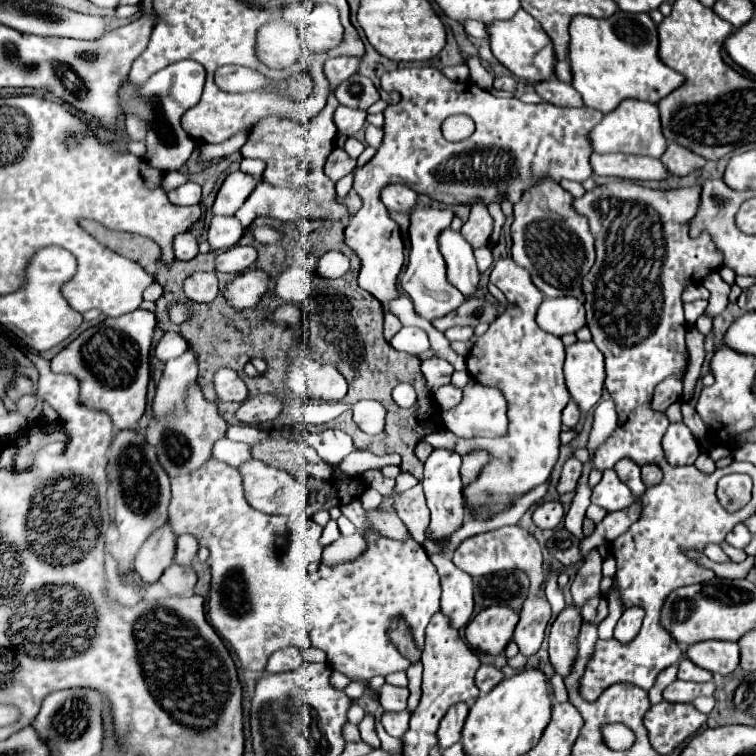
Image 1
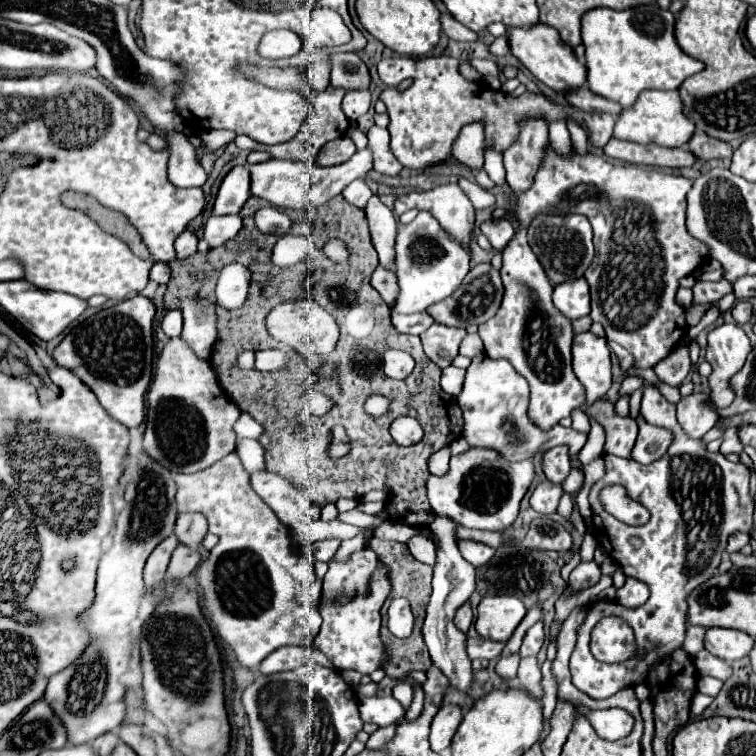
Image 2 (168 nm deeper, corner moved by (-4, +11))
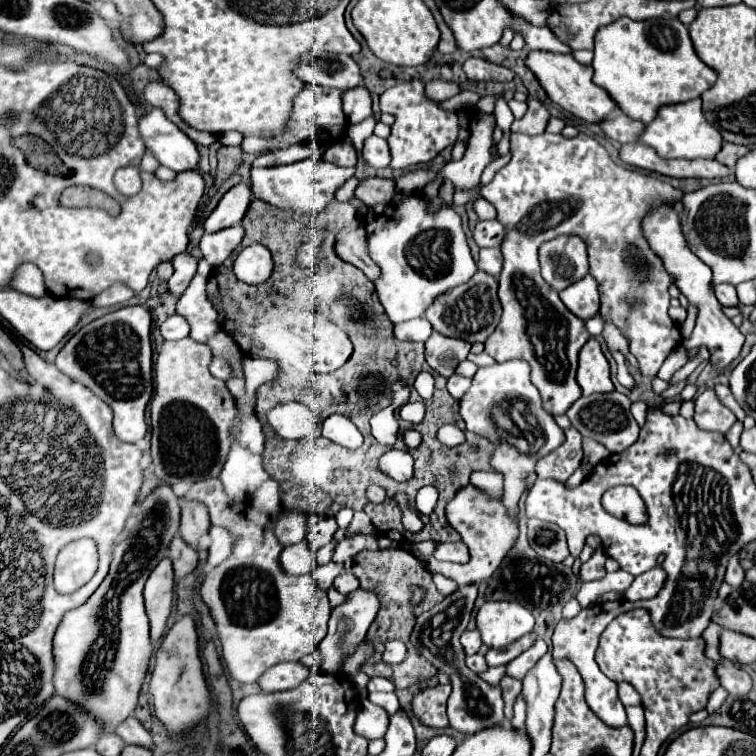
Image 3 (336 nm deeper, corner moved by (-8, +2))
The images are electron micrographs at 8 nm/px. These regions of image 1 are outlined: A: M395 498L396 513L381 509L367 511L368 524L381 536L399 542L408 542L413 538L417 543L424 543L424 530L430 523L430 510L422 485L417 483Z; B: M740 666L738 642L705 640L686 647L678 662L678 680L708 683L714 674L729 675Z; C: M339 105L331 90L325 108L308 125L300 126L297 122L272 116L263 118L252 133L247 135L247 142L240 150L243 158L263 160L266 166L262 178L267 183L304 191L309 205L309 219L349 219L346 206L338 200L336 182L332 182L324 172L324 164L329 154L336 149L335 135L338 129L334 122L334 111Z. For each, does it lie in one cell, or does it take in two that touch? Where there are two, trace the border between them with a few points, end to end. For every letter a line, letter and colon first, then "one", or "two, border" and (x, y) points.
A: two, border (396, 513), (396, 516), (412, 537)
B: two, border (685, 654), (698, 666), (706, 668), (713, 674)
C: one

